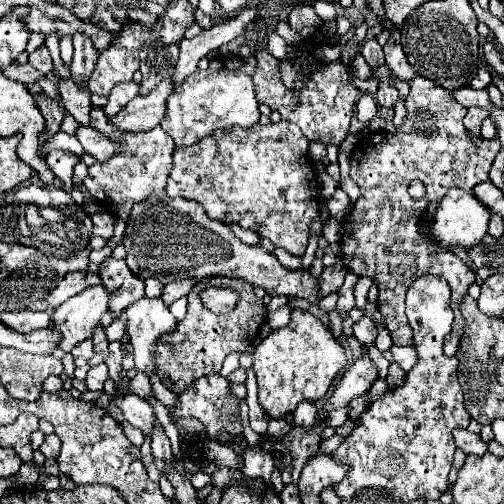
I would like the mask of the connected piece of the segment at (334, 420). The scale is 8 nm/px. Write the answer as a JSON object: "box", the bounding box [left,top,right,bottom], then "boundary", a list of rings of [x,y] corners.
{"box":[328,406,350,426],"boundary":[[[344,406],[342,410],[330,412],[330,416],[328,416],[328,426],[342,426],[342,424],[348,420],[348,414],[350,414],[348,408],[350,408],[350,406]]]}

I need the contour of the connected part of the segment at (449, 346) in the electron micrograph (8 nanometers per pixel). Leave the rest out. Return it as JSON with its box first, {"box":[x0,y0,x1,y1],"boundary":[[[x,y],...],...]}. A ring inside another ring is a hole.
{"box":[342,76,500,356],"boundary":[[[414,76],[410,94],[406,96],[406,118],[402,126],[396,128],[394,134],[380,130],[372,132],[366,138],[358,142],[350,156],[350,178],[358,184],[360,188],[360,198],[352,206],[350,214],[344,220],[344,232],[342,232],[342,254],[344,254],[344,266],[352,270],[358,276],[370,276],[374,282],[378,282],[380,290],[380,314],[384,316],[386,328],[390,330],[392,342],[396,346],[412,346],[414,336],[412,328],[408,324],[408,318],[404,314],[404,300],[408,286],[426,274],[436,274],[444,278],[450,288],[452,288],[452,310],[456,314],[452,332],[444,336],[444,354],[454,356],[460,344],[460,336],[464,336],[464,318],[460,316],[460,302],[464,294],[468,292],[468,286],[474,282],[474,272],[468,264],[464,264],[454,252],[448,252],[446,248],[440,248],[436,242],[432,242],[428,236],[420,234],[420,218],[426,212],[428,202],[432,200],[442,200],[448,192],[448,188],[458,186],[464,190],[472,190],[476,184],[488,180],[488,170],[500,152],[500,140],[476,140],[472,142],[468,130],[462,124],[462,118],[466,116],[466,108],[462,104],[456,104],[452,100],[452,94],[444,90],[442,86],[436,86],[432,80]],[[412,180],[422,180],[426,184],[426,196],[422,200],[412,200],[408,194],[408,186]]]}

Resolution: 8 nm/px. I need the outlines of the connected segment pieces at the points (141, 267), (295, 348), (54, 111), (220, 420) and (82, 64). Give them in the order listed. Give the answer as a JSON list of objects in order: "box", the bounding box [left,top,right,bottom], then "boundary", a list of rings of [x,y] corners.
[{"box":[122,196,320,304],"boundary":[[[150,196],[134,204],[122,244],[128,250],[126,264],[140,278],[160,278],[174,282],[180,278],[208,278],[208,276],[238,276],[254,286],[262,286],[270,296],[300,296],[310,304],[320,304],[320,280],[308,270],[284,268],[272,252],[260,246],[240,242],[232,230],[218,220],[212,220],[200,204],[186,198]]]},{"box":[254,308,346,418],"boundary":[[[294,308],[292,314],[290,314],[290,324],[270,332],[256,346],[256,352],[254,352],[254,372],[256,372],[256,378],[258,378],[258,398],[260,398],[260,404],[264,406],[268,416],[282,418],[286,412],[294,412],[296,406],[302,400],[318,400],[318,398],[322,398],[328,392],[332,380],[338,376],[338,372],[344,366],[346,366],[346,352],[338,344],[338,340],[332,338],[332,334],[324,328],[324,324],[314,314],[310,314],[308,310],[302,310],[302,308]]]},{"box":[34,94,68,144],"boundary":[[[34,94],[34,98],[36,98],[36,102],[40,106],[40,112],[46,120],[46,128],[38,136],[38,142],[46,144],[54,138],[54,134],[60,132],[60,126],[62,126],[68,112],[66,112],[62,100],[58,100],[58,98],[52,98],[52,96],[46,96],[46,94]]]},{"box":[172,374,242,438],"boundary":[[[218,374],[204,376],[200,380],[196,380],[188,390],[180,392],[178,398],[180,398],[180,406],[178,406],[178,410],[172,412],[172,418],[178,418],[178,416],[194,416],[194,418],[198,418],[204,424],[208,438],[216,438],[216,432],[222,430],[222,428],[228,434],[242,436],[240,418],[232,418],[232,414],[238,414],[238,398],[234,398],[230,394],[230,382],[226,378],[222,378]]]},{"box":[70,33,98,84],"boundary":[[[76,33],[72,37],[72,41],[74,55],[70,70],[72,70],[72,78],[80,84],[82,80],[88,80],[90,72],[93,72],[98,59],[98,52],[96,52],[96,48],[92,48],[92,42],[86,34]]]}]

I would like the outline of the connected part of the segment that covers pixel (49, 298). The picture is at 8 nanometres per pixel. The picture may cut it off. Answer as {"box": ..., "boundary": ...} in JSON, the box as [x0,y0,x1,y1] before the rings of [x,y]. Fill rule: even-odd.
{"box":[42,272,100,310],"boundary":[[[68,272],[64,276],[64,280],[60,280],[60,284],[56,288],[52,288],[52,292],[46,292],[46,296],[42,300],[54,310],[62,302],[66,302],[70,296],[74,296],[94,284],[100,284],[100,276],[94,272]]]}

